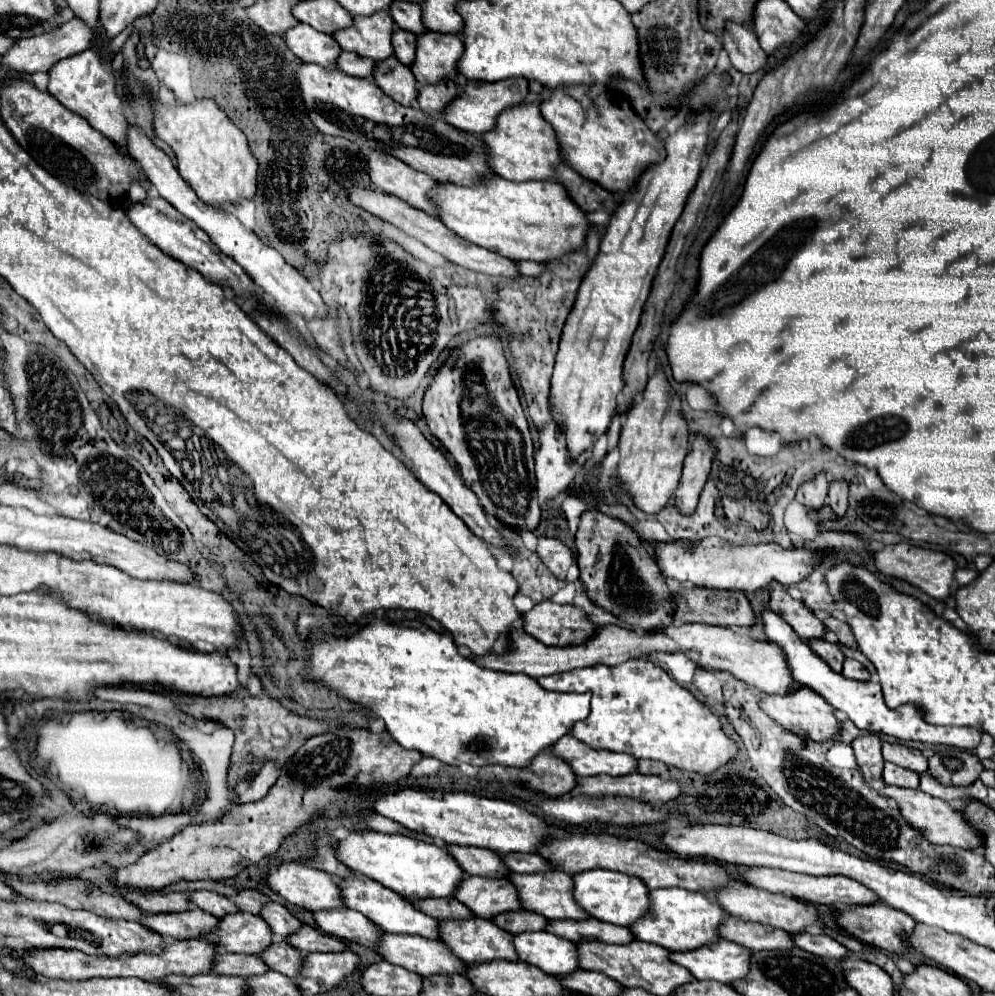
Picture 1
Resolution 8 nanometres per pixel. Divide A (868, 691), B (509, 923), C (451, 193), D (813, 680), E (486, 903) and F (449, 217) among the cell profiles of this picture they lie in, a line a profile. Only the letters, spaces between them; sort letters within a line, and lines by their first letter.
A D
B
C F
E

